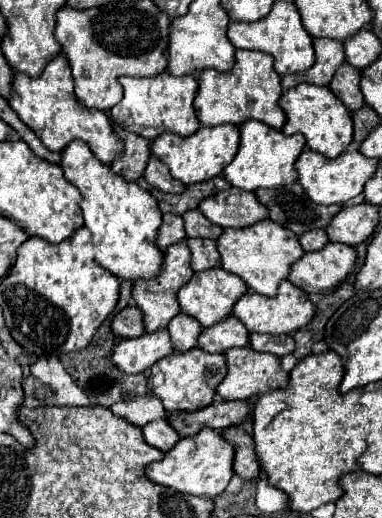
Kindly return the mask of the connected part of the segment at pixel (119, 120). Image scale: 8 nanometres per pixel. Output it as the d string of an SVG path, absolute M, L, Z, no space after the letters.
M162 72L154 78L120 78L124 88L124 98L110 110L110 118L116 126L134 132L146 140L154 140L164 132L172 132L178 136L190 136L200 128L200 122L194 112L194 98L198 94L198 80L190 76L172 76L170 72Z

